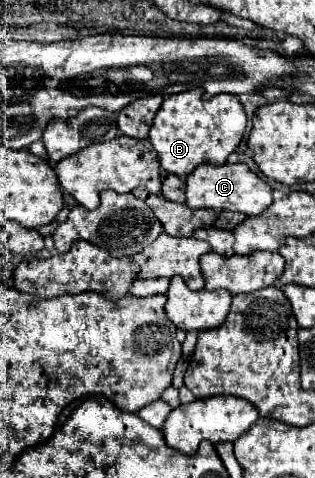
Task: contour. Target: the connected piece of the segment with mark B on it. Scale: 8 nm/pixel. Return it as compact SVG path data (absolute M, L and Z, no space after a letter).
M187 89L169 95L163 101L161 109L153 119L149 141L159 157L163 171L185 177L201 163L225 165L227 155L233 153L241 143L245 127L247 117L243 113L243 105L235 95L207 95L205 91Z

